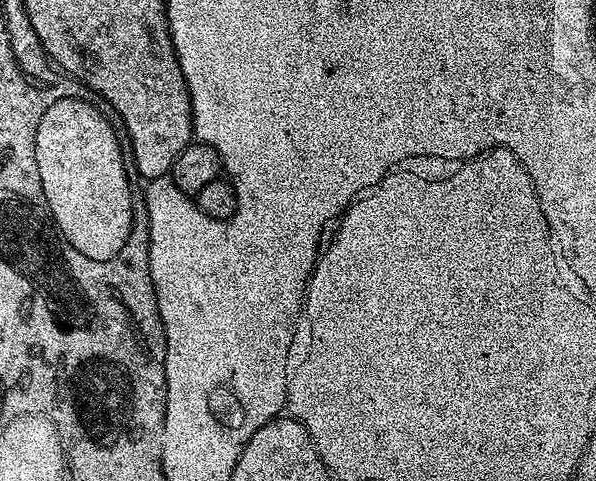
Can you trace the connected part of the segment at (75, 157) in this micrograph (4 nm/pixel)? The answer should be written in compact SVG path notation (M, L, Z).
M66 97L57 102L53 107L49 107L49 111L45 111L45 115L37 127L37 139L35 140L37 171L41 175L41 187L47 200L47 206L64 239L69 243L73 243L73 247L77 247L77 251L81 251L81 255L85 255L89 259L108 261L109 259L113 259L113 255L117 255L117 251L121 251L121 247L125 247L125 243L129 239L131 224L133 223L133 211L135 210L137 201L136 198L131 198L131 181L127 178L126 167L123 166L123 153L125 157L124 146L123 149L119 146L119 137L115 134L115 129L111 126L110 119L97 106L90 105L89 102L90 100L82 97Z

